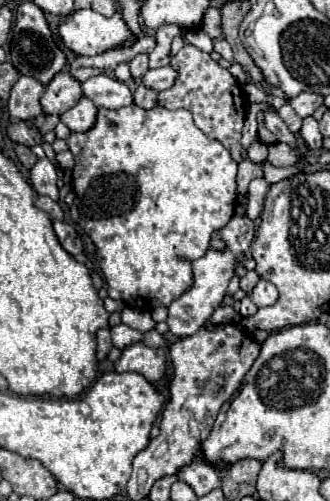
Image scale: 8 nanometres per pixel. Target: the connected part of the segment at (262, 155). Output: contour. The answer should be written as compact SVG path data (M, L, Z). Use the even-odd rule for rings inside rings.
M254 141L254 143L250 145L250 149L248 149L248 157L250 157L250 161L254 161L254 163L262 163L262 161L266 159L266 155L268 155L268 149L266 149L266 145L260 143L260 141Z

